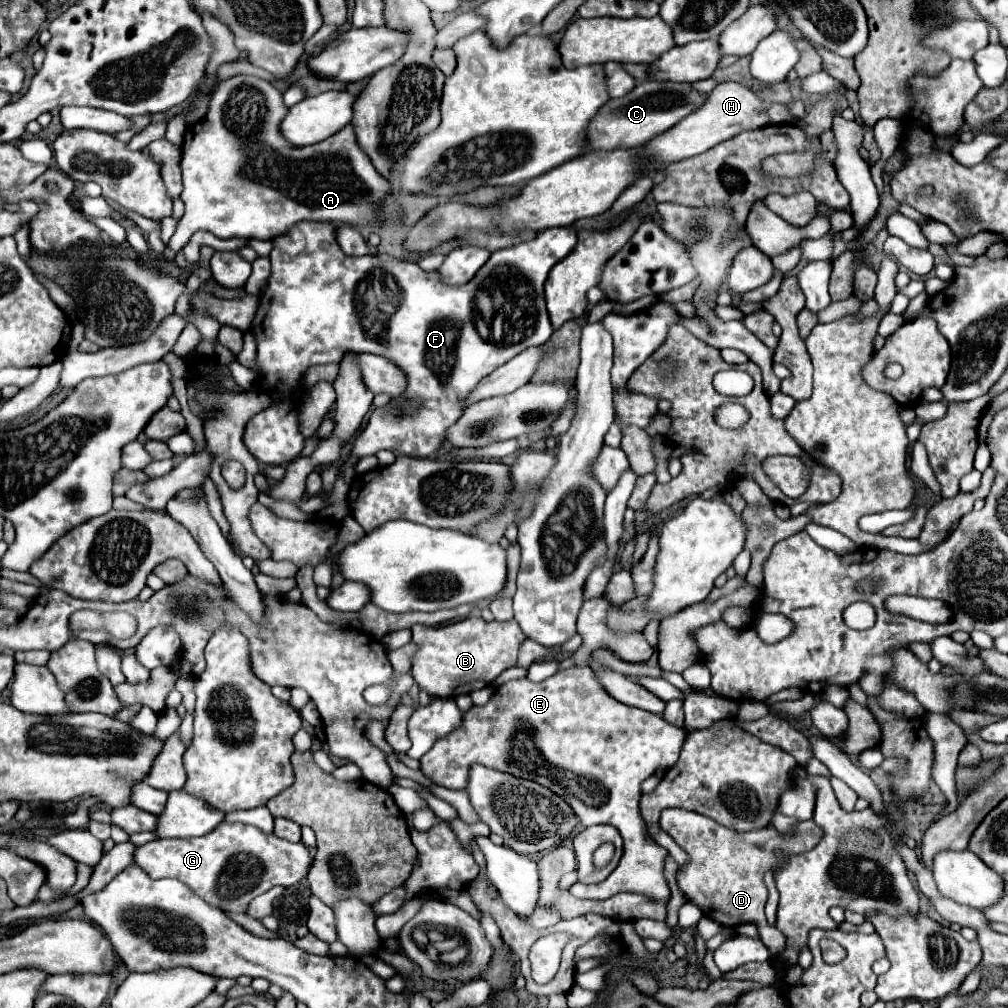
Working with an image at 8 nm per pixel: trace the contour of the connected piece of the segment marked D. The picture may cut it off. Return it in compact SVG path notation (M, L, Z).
M664 809L660 815L662 831L666 831L690 855L688 865L678 873L678 887L682 889L682 893L692 903L696 903L706 917L714 919L716 923L720 923L724 927L736 927L740 923L756 923L760 937L762 937L764 945L772 951L772 955L780 955L784 951L786 937L782 937L782 933L778 933L774 927L766 925L764 903L766 903L768 891L764 887L762 875L768 869L774 869L778 863L786 861L790 857L790 853L800 853L800 825L802 825L802 853L804 853L804 851L816 847L820 843L820 839L824 837L824 829L818 827L814 821L802 821L802 823L798 823L796 833L792 837L780 837L780 833L772 825L768 825L764 829L748 831L748 833L738 833L734 829L728 829L728 827L714 823L710 817L704 817L704 815L698 815L694 811L686 811L686 809Z

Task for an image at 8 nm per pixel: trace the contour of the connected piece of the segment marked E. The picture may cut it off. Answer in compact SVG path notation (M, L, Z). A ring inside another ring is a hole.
M572 667L566 671L558 671L556 675L540 683L530 683L528 679L522 679L508 681L506 685L502 685L502 689L496 689L488 705L472 707L470 711L466 711L462 725L432 745L432 749L420 759L420 769L430 781L438 781L438 785L448 789L466 787L466 773L472 763L510 773L514 777L526 777L548 787L572 807L582 827L600 823L612 825L620 831L624 839L624 855L618 867L608 875L608 879L596 885L572 885L570 893L574 897L606 899L616 893L638 893L650 897L652 901L664 901L670 897L670 889L664 877L664 861L668 857L668 851L646 839L638 801L642 795L642 781L648 779L658 767L668 769L670 765L674 765L680 757L682 741L684 729L668 723L666 719L662 719L662 715L654 715L650 711L642 711L614 701L594 681L594 673L590 667ZM532 745L544 759L532 759Z

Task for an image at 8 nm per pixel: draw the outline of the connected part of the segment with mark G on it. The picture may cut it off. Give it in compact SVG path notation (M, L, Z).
M220 823L212 833L194 837L194 839L156 839L142 847L136 847L134 851L134 863L142 867L152 879L162 877L174 877L184 881L190 889L194 889L202 899L212 899L216 907L222 907L224 911L234 913L246 913L248 903L256 897L266 893L268 889L282 885L294 885L298 883L312 865L312 853L302 843L288 843L276 835L266 835L264 831L244 825L244 823Z

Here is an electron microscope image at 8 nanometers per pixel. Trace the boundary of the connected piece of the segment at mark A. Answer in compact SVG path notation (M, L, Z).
M236 75L218 83L210 95L206 117L190 125L184 135L180 161L184 191L180 197L186 203L186 213L178 221L176 233L168 243L174 251L180 251L198 229L210 231L220 239L274 239L302 219L346 225L380 225L380 201L388 195L390 185L380 173L376 173L370 157L358 147L352 123L316 145L294 147L278 137L278 121L282 121L286 111L288 107L282 103L282 93L270 81Z

